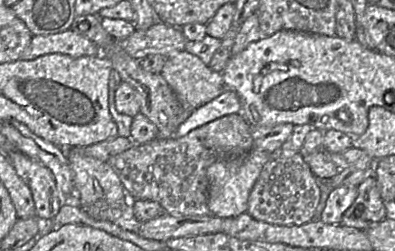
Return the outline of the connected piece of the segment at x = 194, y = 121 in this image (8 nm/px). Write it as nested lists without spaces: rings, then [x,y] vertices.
[[[226,90],[220,96],[194,110],[191,115],[179,125],[173,137],[183,137],[191,130],[226,115],[237,114],[239,110],[240,100],[237,93],[233,90]]]

